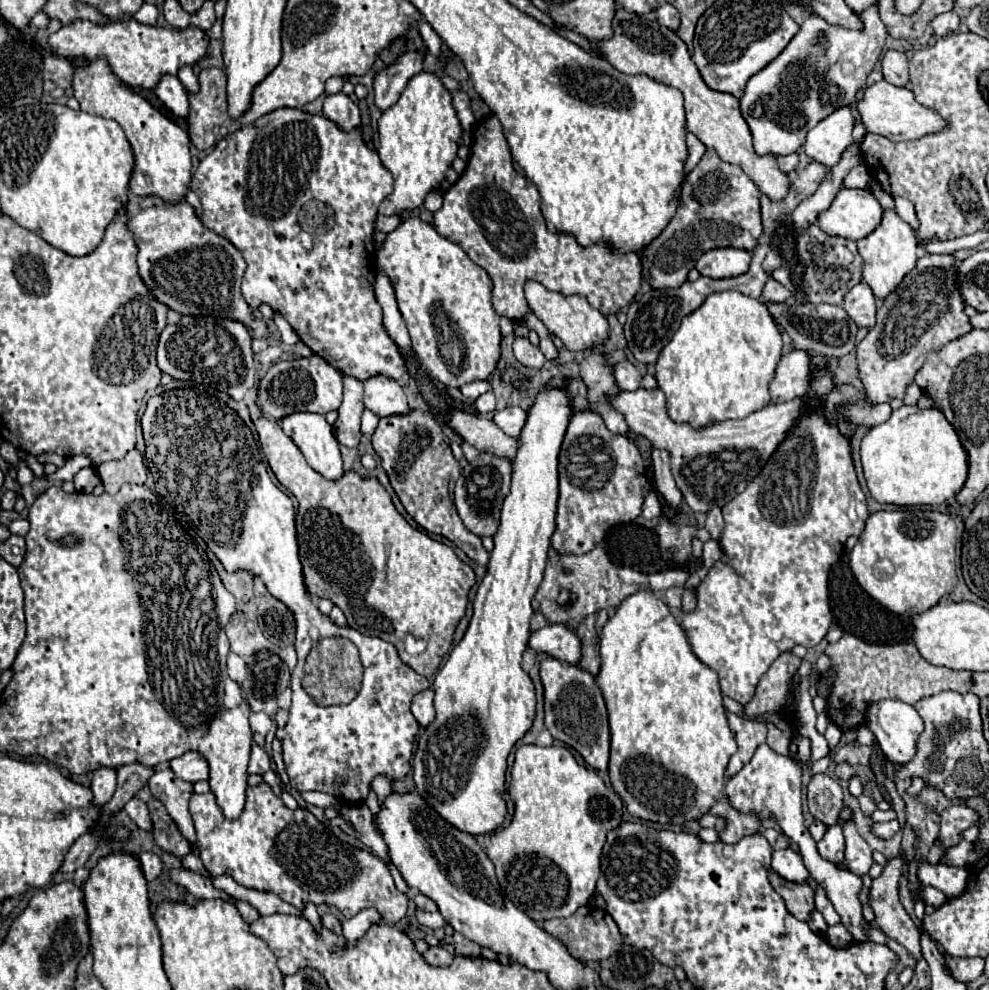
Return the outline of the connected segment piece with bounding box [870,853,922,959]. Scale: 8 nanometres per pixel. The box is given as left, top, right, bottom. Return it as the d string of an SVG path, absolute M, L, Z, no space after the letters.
M898 853L896 857L892 857L882 875L878 879L872 881L872 893L870 893L870 905L874 909L874 915L876 915L876 925L892 939L896 939L900 945L904 945L910 955L914 959L922 959L922 947L920 947L920 929L914 925L914 921L910 919L910 915L906 913L906 909L902 907L900 903L900 895L898 895L898 887L900 887L900 877L902 877L902 867L906 863L906 857L904 853Z

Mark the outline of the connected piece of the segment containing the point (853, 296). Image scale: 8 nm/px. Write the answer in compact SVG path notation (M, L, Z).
M866 283L854 285L850 293L844 299L844 309L848 317L858 325L858 327L874 327L876 323L876 297L870 291Z

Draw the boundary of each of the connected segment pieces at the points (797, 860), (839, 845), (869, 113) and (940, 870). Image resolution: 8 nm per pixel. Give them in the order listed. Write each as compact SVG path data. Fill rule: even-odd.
M790 847L772 853L772 869L786 881L802 883L808 879L808 871L802 863L802 857Z
M830 827L822 841L818 841L818 853L830 863L842 863L842 855L846 849L846 841L842 835L842 827Z
M878 81L870 87L866 87L864 97L856 103L856 111L862 117L862 123L868 133L878 133L888 137L890 141L908 141L908 139L920 139L924 135L930 135L934 131L940 131L946 123L936 111L930 111L928 107L922 107L916 103L914 95L906 87L890 85L888 81Z
M926 859L922 861L922 871L918 871L918 875L922 875L922 883L938 887L948 899L954 895L960 895L966 887L966 869L960 867L950 867L950 865L930 865Z

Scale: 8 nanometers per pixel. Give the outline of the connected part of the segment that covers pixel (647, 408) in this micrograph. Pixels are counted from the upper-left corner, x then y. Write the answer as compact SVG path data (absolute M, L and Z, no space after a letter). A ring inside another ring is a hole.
M660 389L622 391L612 399L614 407L624 415L630 431L646 437L654 447L668 449L672 459L672 473L692 511L708 513L712 507L724 507L734 495L742 493L746 485L760 473L766 459L776 451L778 443L786 437L786 431L798 419L802 399L790 403L768 405L756 413L750 413L738 421L716 421L706 427L694 429L690 423L674 423L668 417L666 397ZM688 467L688 473L684 469Z

